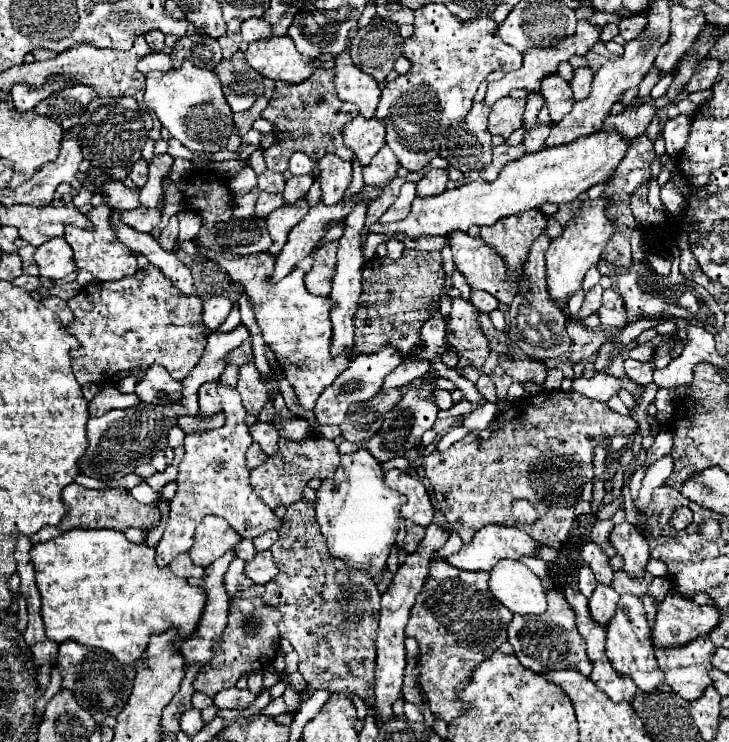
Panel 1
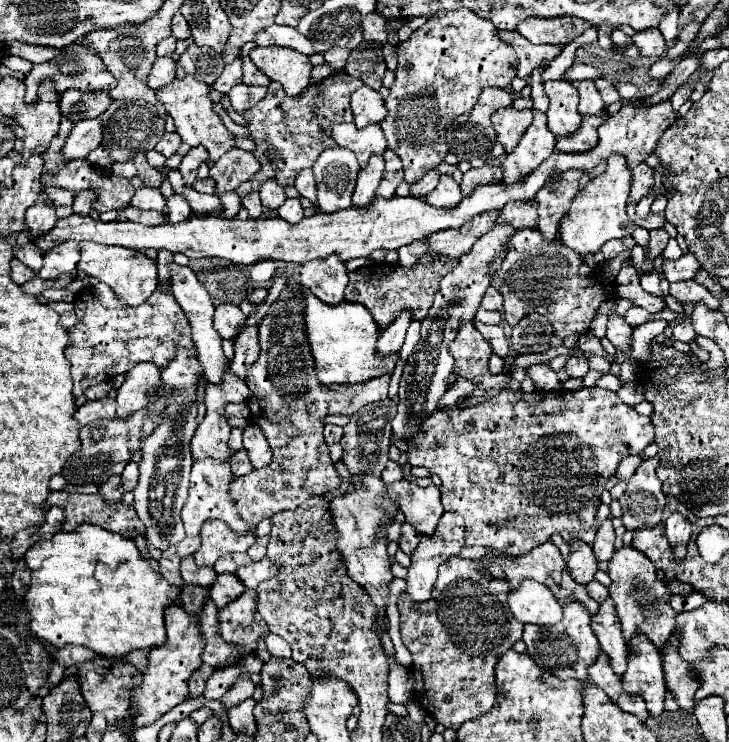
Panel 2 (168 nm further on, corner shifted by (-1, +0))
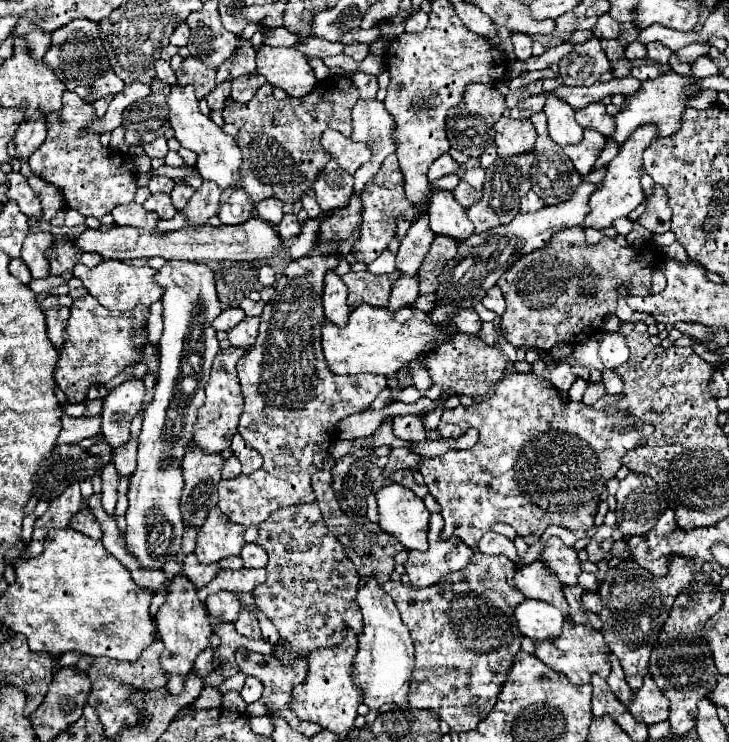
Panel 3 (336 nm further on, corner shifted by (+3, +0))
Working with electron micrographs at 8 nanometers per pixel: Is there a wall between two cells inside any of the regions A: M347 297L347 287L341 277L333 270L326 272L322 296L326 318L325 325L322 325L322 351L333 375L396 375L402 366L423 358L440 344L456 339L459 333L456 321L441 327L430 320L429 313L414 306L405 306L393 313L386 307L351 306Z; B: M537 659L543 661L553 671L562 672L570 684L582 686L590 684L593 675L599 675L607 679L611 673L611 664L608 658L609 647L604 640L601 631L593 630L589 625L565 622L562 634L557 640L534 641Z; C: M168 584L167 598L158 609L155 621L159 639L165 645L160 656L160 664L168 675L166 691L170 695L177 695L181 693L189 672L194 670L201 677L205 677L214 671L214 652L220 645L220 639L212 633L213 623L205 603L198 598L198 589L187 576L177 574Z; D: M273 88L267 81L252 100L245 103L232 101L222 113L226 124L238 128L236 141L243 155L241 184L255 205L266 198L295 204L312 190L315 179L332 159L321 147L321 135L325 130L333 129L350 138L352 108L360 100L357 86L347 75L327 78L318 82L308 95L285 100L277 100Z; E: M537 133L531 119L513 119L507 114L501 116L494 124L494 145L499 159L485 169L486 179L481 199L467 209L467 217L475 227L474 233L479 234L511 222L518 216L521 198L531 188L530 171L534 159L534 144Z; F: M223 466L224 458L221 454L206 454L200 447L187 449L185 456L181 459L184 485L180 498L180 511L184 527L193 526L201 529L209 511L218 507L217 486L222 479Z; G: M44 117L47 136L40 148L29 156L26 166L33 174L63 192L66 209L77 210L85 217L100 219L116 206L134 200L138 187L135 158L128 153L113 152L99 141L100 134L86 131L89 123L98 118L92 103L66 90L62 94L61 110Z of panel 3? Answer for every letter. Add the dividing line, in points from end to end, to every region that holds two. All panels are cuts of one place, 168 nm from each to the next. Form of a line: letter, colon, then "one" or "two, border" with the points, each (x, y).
A: two, border (353, 306), (348, 315), (347, 322), (342, 327), (328, 319), (326, 320)
B: one
C: two, border (212, 633), (209, 637), (208, 646), (194, 659), (193, 669)
D: one
E: two, border (533, 152), (529, 151), (499, 158)
F: one
G: one

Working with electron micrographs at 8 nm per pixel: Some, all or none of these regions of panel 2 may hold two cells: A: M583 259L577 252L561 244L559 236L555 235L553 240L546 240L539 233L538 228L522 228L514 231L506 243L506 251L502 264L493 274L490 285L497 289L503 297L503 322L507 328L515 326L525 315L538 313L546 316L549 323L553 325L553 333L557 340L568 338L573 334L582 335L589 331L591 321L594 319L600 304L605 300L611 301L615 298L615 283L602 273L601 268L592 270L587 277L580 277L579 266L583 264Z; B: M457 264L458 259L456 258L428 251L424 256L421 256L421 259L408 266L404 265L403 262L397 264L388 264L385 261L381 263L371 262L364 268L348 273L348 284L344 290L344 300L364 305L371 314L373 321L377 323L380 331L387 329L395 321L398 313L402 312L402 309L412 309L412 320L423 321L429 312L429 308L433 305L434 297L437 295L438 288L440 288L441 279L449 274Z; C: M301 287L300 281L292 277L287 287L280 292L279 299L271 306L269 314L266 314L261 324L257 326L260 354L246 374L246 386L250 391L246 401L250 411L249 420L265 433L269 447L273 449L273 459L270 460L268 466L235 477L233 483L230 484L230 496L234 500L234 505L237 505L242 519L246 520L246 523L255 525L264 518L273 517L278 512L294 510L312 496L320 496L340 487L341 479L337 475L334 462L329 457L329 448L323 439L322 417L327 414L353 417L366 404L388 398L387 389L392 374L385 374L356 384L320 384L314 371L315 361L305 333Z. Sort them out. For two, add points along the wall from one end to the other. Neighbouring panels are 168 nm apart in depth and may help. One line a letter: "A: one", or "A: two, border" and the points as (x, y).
A: one
B: one
C: one

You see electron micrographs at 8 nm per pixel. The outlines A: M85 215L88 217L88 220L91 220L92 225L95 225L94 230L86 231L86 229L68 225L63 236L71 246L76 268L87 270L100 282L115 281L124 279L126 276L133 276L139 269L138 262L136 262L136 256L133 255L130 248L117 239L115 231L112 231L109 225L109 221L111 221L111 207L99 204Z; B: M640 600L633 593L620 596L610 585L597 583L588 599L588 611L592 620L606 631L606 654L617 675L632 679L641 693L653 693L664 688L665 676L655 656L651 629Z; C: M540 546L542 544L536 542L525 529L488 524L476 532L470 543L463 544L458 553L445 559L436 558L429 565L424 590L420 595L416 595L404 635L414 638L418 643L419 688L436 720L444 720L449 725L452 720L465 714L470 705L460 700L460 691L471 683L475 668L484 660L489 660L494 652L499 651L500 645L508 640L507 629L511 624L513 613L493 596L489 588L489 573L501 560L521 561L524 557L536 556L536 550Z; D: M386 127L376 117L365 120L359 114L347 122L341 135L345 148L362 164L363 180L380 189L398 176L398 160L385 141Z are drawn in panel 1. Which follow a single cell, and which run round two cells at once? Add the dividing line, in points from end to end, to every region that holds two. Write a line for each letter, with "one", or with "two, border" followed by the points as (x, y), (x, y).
A: one
B: two, border (620, 596), (617, 599), (614, 614), (606, 629)
C: two, border (444, 559), (459, 569), (489, 572)
D: two, border (385, 145), (375, 156), (364, 167)

